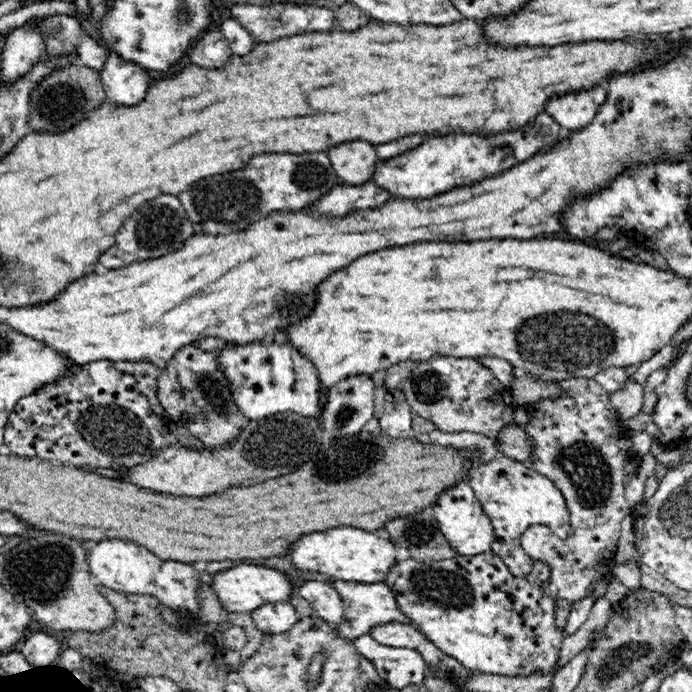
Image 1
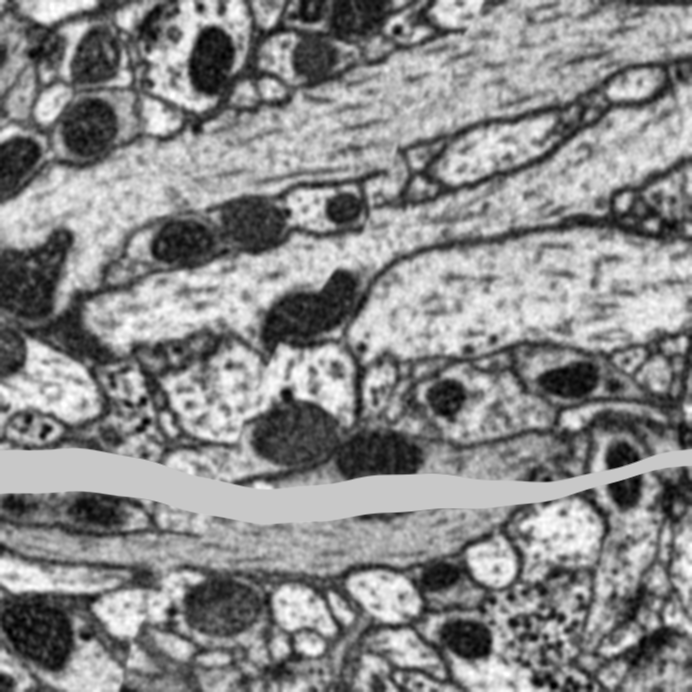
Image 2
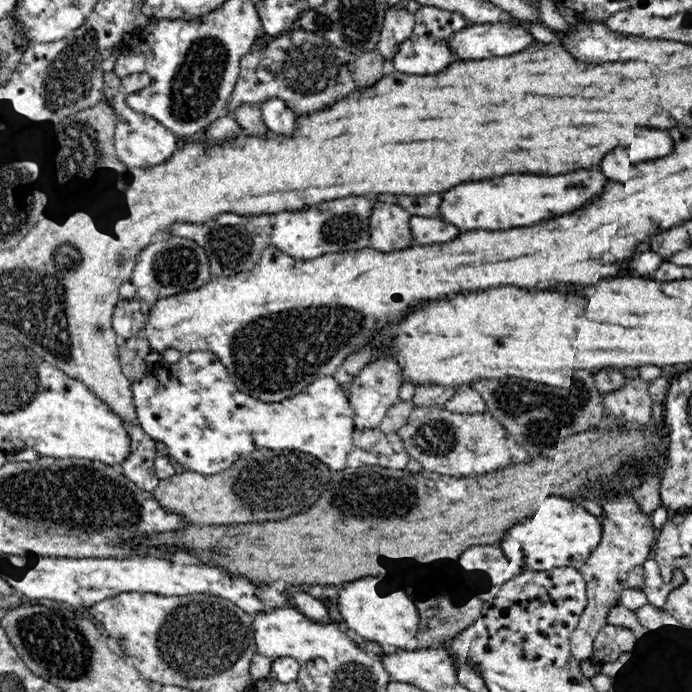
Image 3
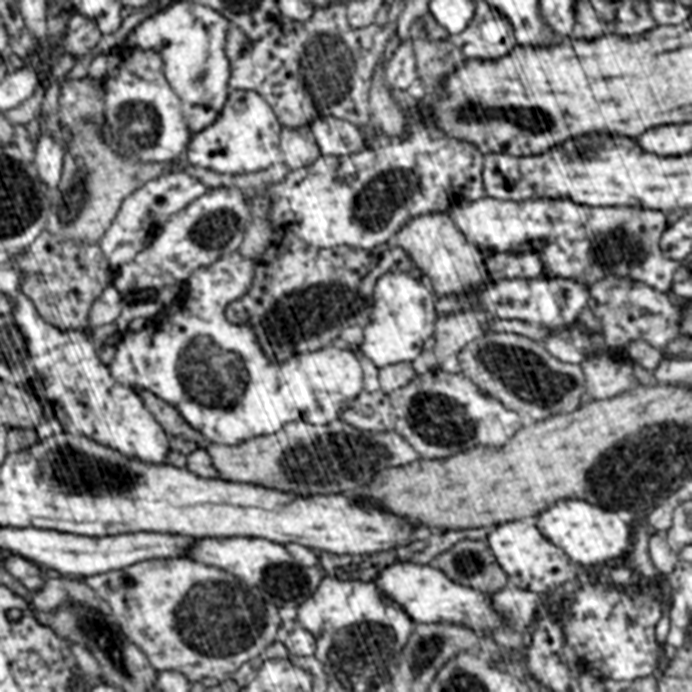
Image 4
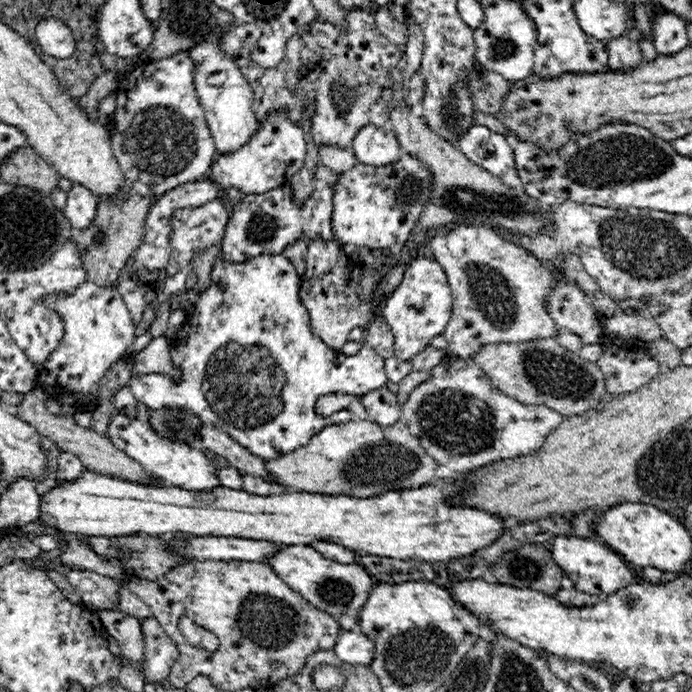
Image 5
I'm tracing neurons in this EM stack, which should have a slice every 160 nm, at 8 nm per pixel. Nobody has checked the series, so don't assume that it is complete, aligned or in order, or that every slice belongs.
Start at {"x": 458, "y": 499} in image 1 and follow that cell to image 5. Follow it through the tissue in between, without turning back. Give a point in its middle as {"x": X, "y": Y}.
{"x": 594, "y": 567}

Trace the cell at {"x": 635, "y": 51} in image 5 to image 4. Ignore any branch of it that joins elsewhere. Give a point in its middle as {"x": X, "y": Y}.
{"x": 589, "y": 23}

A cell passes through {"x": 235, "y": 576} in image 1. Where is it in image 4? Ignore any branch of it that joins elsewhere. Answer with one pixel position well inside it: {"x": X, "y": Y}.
{"x": 360, "y": 634}

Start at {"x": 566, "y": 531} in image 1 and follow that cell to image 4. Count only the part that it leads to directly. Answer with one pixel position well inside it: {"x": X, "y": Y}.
{"x": 589, "y": 535}

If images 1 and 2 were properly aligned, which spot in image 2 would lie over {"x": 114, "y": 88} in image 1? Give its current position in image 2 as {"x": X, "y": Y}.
{"x": 150, "y": 116}

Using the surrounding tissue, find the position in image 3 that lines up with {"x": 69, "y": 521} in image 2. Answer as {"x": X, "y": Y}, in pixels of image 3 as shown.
{"x": 71, "y": 514}

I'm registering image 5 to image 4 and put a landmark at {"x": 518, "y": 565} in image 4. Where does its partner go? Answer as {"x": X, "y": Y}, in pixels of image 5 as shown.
{"x": 565, "y": 573}

